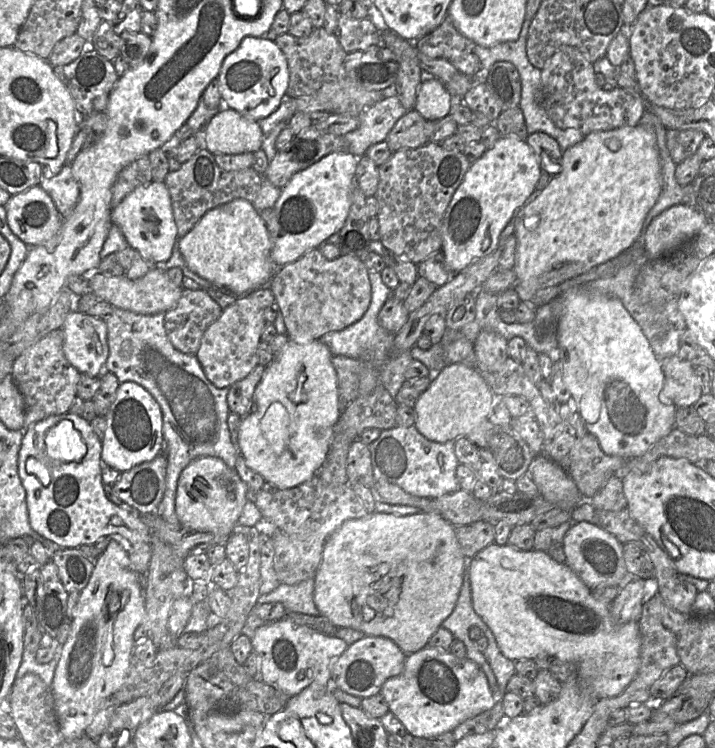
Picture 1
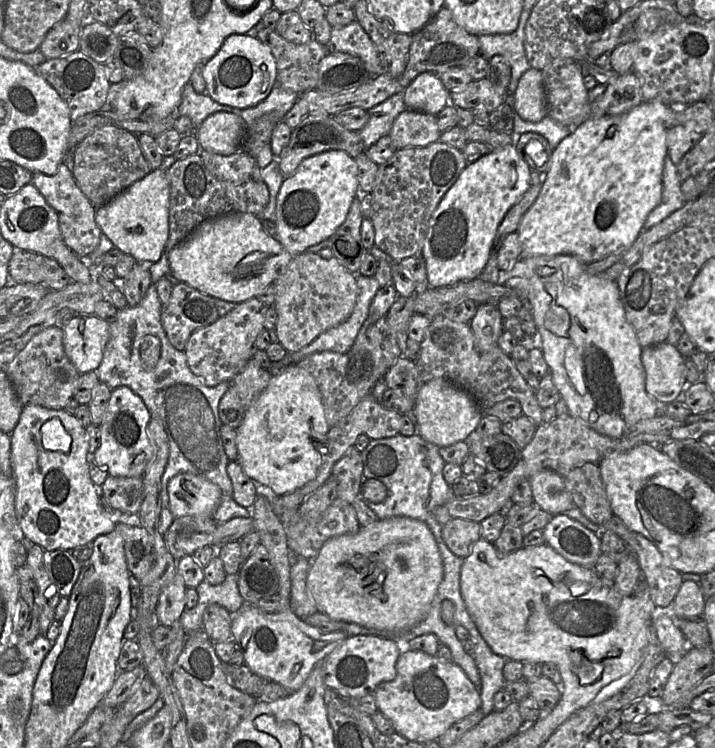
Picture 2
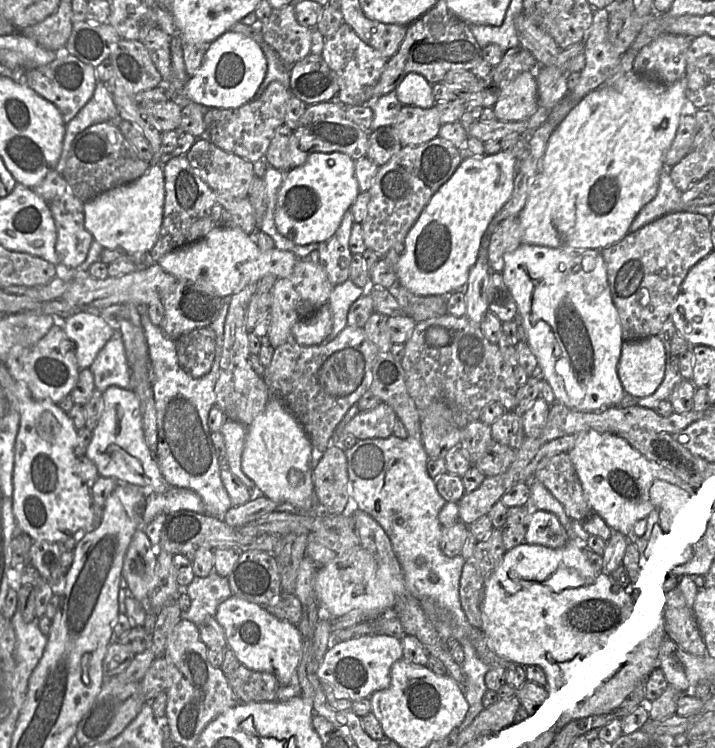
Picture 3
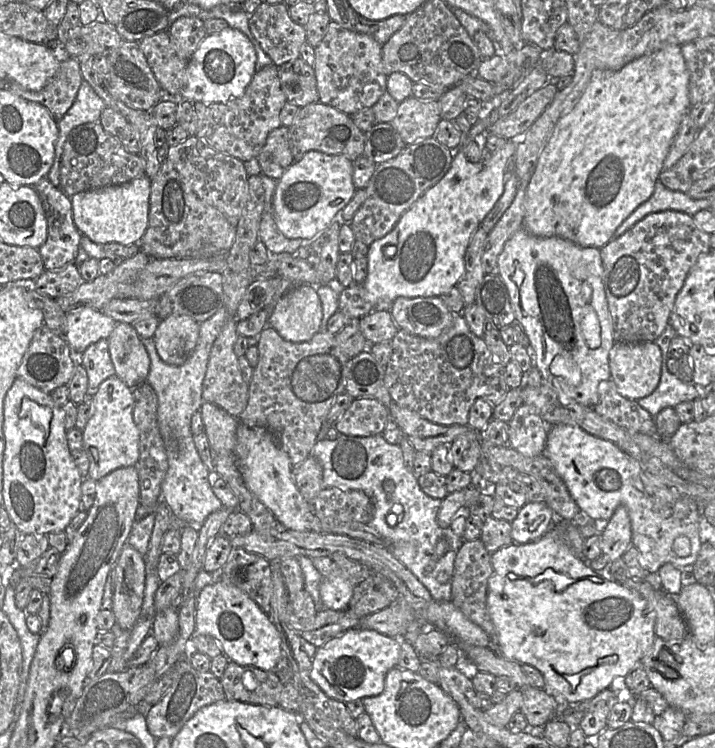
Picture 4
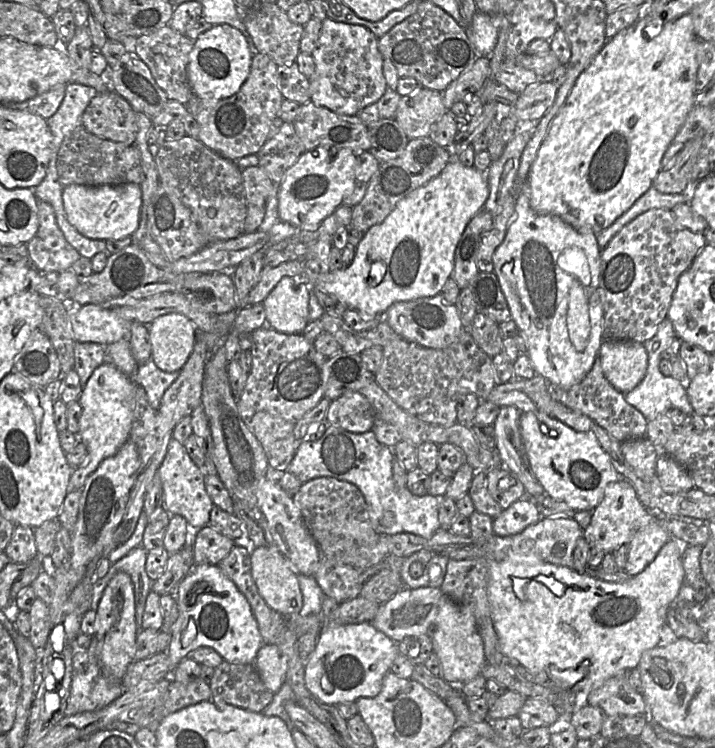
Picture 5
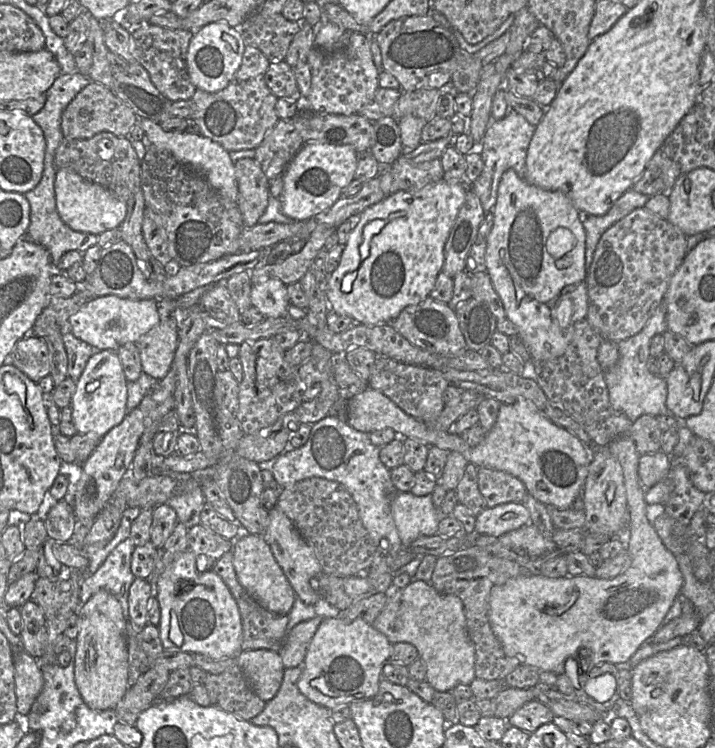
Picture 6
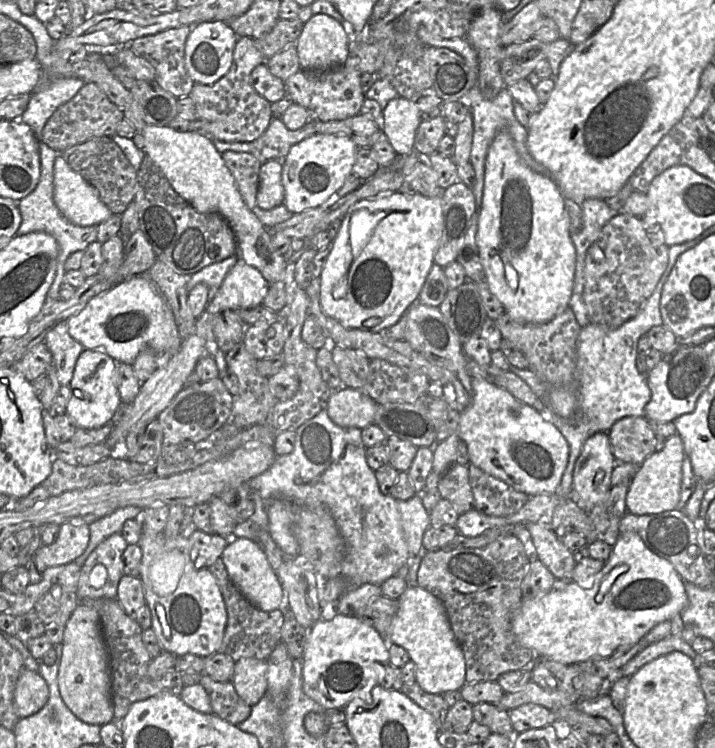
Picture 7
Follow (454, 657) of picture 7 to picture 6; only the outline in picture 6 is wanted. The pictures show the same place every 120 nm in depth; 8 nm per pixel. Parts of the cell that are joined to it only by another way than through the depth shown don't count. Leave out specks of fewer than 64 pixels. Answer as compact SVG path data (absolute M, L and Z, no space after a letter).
M411 581L406 587L388 594L388 601L373 623L391 644L408 642L414 645L426 665L425 680L436 690L451 691L457 685L470 683L475 677L475 648L469 638L463 602L460 598L438 592L430 583Z

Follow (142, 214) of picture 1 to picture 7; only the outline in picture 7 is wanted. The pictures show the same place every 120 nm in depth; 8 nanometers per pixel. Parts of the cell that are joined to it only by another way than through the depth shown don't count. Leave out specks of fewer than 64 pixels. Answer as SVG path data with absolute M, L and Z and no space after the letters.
M58 155L54 164L54 203L61 214L79 226L98 226L113 214L100 200L98 192L81 175L73 171L67 162Z

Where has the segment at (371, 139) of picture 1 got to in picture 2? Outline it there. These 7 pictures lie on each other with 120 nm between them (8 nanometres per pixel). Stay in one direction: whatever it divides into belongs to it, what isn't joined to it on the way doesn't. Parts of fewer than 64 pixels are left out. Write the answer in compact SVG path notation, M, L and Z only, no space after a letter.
M398 92L368 110L368 122L359 132L365 149L368 149L381 137L389 135L395 119L406 109L404 94Z

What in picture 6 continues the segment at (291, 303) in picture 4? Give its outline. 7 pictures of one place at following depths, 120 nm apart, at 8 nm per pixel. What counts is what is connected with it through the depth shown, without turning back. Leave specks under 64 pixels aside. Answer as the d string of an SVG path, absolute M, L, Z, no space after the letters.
M267 279L253 284L251 304L265 318L280 318L287 315L290 301L287 285L279 279Z

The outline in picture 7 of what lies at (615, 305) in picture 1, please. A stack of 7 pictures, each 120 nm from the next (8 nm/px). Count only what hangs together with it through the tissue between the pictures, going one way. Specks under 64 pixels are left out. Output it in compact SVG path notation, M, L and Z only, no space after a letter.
M498 132L485 160L477 245L485 281L514 320L544 324L569 307L576 267L569 227L565 197L558 184L549 175L530 169L521 160L511 135Z

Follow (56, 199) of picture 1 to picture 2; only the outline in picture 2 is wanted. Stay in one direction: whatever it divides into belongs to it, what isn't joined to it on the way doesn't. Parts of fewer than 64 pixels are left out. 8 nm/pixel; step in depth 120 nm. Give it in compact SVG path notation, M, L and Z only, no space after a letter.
M61 163L57 172L52 176L41 172L33 173L32 184L57 213L59 228L65 245L79 258L89 256L98 246L102 234L95 221L97 208L79 189L67 164Z

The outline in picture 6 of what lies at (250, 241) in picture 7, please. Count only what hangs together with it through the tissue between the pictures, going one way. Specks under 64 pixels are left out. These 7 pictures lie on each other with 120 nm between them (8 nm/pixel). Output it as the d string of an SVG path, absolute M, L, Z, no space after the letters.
M141 116L137 117L136 125L144 130L145 136L154 146L169 151L180 163L202 173L221 195L237 203L238 186L234 163L229 156L229 151L220 144L200 134L166 132L159 123Z

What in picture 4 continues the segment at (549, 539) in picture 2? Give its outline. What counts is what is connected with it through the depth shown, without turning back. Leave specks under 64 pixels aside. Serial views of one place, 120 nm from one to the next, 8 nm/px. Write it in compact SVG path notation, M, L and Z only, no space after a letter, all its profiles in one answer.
M527 502L511 522L513 542L525 544L540 539L553 527L555 518L545 503Z

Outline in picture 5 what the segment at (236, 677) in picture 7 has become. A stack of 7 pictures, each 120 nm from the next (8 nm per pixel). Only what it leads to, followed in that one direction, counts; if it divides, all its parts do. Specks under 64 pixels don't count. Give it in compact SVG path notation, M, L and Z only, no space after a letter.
M264 644L258 651L254 666L265 686L272 692L279 691L286 681L285 657L275 644Z

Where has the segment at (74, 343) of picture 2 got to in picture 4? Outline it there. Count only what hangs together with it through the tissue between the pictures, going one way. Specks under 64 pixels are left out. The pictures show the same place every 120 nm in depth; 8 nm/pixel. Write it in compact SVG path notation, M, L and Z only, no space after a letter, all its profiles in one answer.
M78 308L66 314L64 339L78 355L90 345L108 339L117 323L102 311Z

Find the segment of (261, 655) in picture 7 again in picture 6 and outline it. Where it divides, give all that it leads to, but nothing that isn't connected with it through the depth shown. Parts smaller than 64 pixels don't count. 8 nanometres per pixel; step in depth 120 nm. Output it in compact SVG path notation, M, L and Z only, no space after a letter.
M231 551L224 554L210 569L218 574L228 586L239 607L242 620L242 651L268 649L280 651L287 636L288 615L270 612L261 606L239 582L233 564Z

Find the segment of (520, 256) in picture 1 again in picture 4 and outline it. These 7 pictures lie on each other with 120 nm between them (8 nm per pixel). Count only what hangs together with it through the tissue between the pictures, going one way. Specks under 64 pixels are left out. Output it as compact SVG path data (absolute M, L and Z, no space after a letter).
M668 45L663 49L631 61L620 70L595 70L591 80L571 110L557 121L538 158L534 173L525 188L523 228L535 237L560 237L582 247L601 249L611 242L615 231L623 221L647 201L654 192L655 183L662 171L663 162L668 155L680 122L691 107L688 85L689 74L681 52L681 45Z

